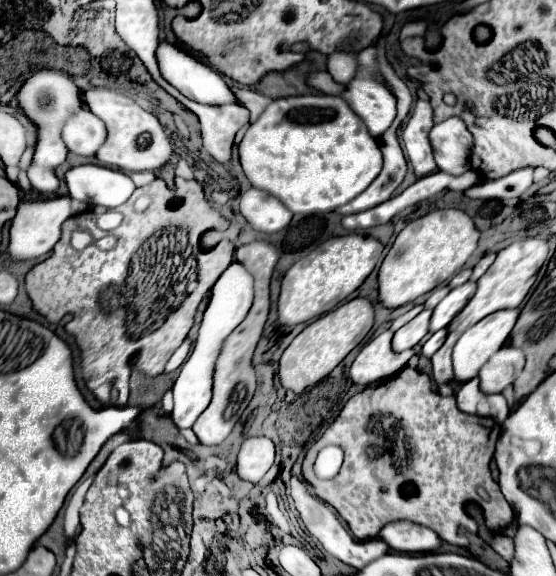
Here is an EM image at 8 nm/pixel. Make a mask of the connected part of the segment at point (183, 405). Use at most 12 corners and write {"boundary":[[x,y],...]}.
{"boundary":[[236,261],[214,283],[194,351],[172,387],[176,427],[210,403],[222,337],[246,317],[252,275]]}

